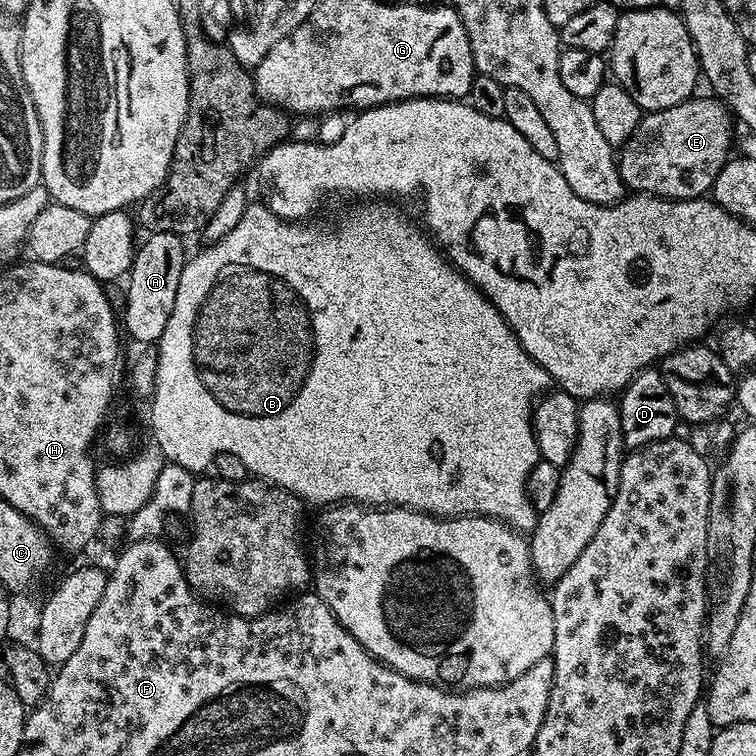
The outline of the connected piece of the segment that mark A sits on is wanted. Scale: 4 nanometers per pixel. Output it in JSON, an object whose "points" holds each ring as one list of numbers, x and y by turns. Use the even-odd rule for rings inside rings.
{"points":[[153,232,145,237,136,249,132,269,126,277,128,297,122,311,122,328,140,346,152,346,160,341,166,322,170,322,170,310,174,310,174,298,178,298,178,278,182,278,186,255,185,241,172,232]]}

